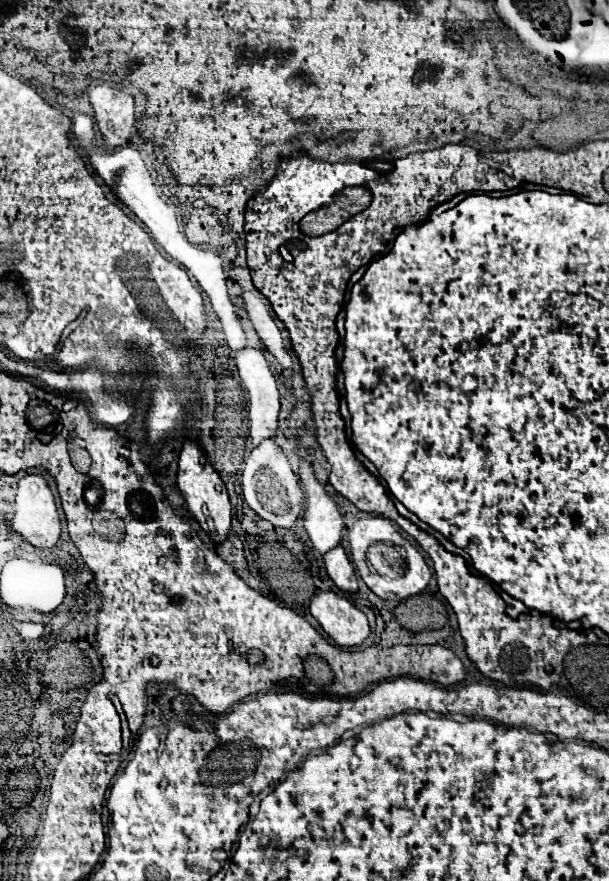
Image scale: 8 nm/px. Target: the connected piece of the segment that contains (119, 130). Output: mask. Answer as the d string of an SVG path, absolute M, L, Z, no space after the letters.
M100 83L88 91L90 103L96 113L96 125L104 135L108 149L124 145L134 127L134 99L132 95Z

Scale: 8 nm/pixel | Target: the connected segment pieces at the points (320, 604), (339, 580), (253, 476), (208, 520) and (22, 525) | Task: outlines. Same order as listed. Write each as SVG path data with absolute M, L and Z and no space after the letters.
M330 591L320 593L312 597L308 611L340 647L360 645L370 633L366 615L342 595Z
M338 545L330 553L324 555L324 567L328 577L334 581L334 585L344 591L344 593L356 593L358 591L358 581L352 563L346 557L346 551Z
M264 439L246 457L246 467L242 473L242 493L250 509L254 501L254 513L258 513L262 519L270 521L276 527L292 527L302 515L302 489L292 473L286 455L274 439Z
M184 443L178 463L178 489L184 497L184 507L188 513L196 519L196 523L210 535L210 539L220 545L226 541L230 531L230 501L226 493L226 485L214 471L214 467L208 463L204 451L198 447L198 443Z
M32 473L20 479L18 491L16 491L16 511L14 511L14 519L10 521L10 529L22 535L24 541L28 541L36 549L48 549L56 545L60 537L60 515L56 511L54 495L42 475Z

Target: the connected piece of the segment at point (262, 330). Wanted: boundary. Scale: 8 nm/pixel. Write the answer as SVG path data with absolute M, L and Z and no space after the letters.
M254 309L254 311L248 311L248 319L252 321L258 337L260 337L262 343L264 343L264 347L276 357L276 361L278 361L282 367L286 367L286 369L294 367L296 363L294 363L292 353L284 351L284 341L282 341L280 329L278 329L278 325L276 325L276 315L274 315L274 311L272 311L272 309L258 309L258 311Z

